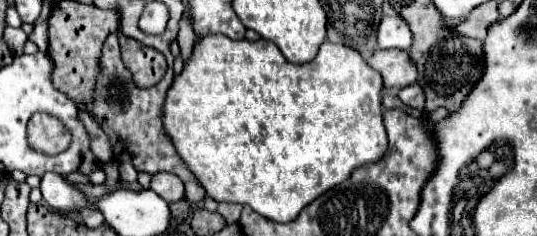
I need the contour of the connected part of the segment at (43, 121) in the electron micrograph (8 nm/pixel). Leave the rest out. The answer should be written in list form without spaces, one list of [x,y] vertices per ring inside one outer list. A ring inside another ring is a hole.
[[[37,112],[31,117],[27,126],[27,138],[34,149],[49,156],[66,150],[70,141],[64,125],[60,125],[56,117],[44,112]]]

